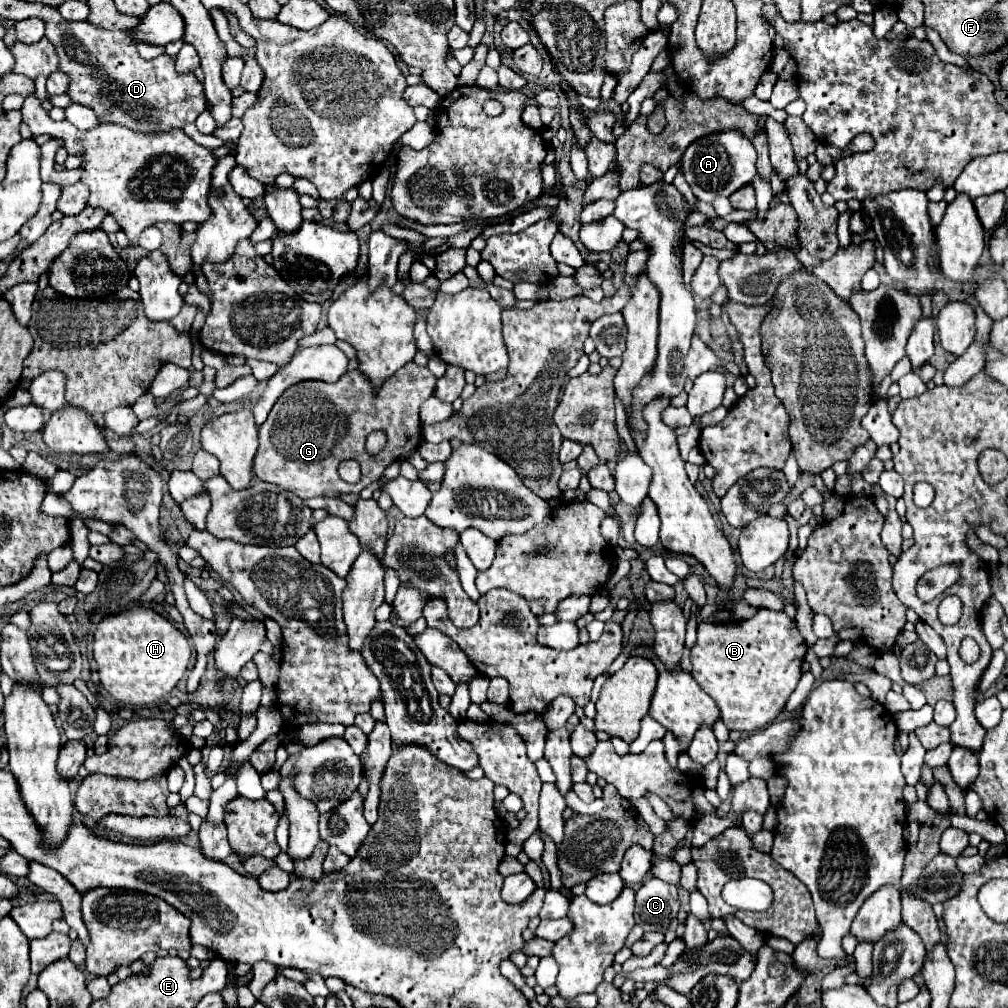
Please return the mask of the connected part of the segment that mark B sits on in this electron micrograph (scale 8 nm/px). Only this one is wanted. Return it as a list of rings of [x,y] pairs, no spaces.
[[[761,608],[755,618],[737,624],[699,624],[697,644],[691,650],[691,676],[715,700],[721,710],[721,718],[729,730],[757,732],[769,722],[775,722],[781,714],[787,698],[791,696],[801,678],[801,664],[805,652],[807,644],[803,642],[797,624],[791,622],[785,612]]]

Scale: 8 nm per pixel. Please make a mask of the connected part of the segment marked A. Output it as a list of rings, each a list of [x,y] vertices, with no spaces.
[[[731,130],[731,132],[711,134],[711,136],[695,140],[685,150],[681,164],[683,164],[683,176],[685,176],[687,184],[691,186],[693,194],[699,200],[711,202],[717,196],[731,196],[739,188],[749,184],[757,174],[755,160],[757,160],[757,152],[755,152],[753,144],[749,142],[749,138],[745,138],[737,130]]]

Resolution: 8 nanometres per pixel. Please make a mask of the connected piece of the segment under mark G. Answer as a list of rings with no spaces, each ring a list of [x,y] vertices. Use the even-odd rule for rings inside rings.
[[[409,362],[397,374],[393,374],[385,384],[379,388],[377,396],[373,396],[373,386],[358,369],[348,371],[335,384],[327,382],[301,382],[289,388],[273,406],[269,418],[259,428],[259,450],[253,460],[253,472],[259,480],[283,486],[297,494],[299,498],[307,500],[313,496],[339,496],[343,492],[359,494],[365,486],[379,480],[383,470],[399,460],[407,458],[413,448],[419,446],[421,440],[421,422],[419,422],[419,406],[423,400],[433,396],[437,378],[427,370]],[[373,430],[383,430],[387,434],[387,444],[379,454],[367,454],[365,438]],[[343,460],[357,460],[361,466],[361,480],[357,484],[347,484],[339,478],[337,468]]]

